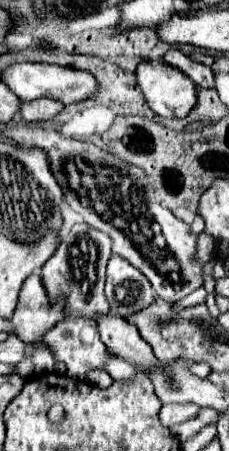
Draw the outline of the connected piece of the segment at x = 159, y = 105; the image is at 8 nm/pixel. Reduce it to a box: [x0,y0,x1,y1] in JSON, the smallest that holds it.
[134,59,196,117]

